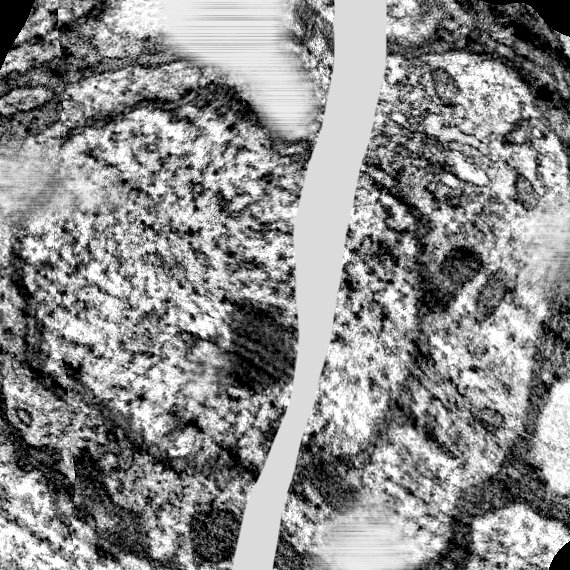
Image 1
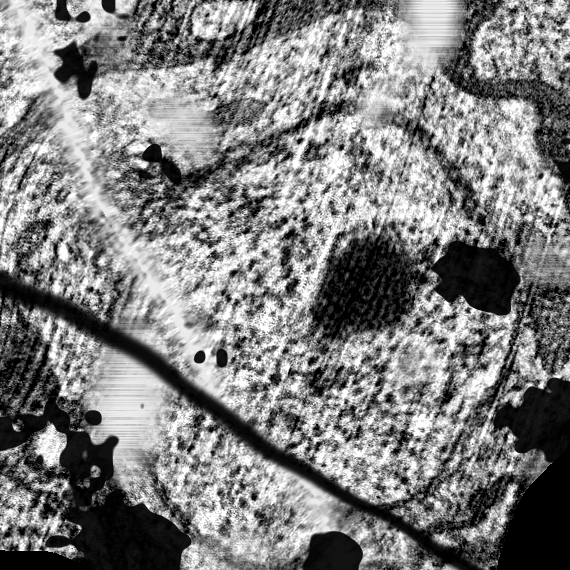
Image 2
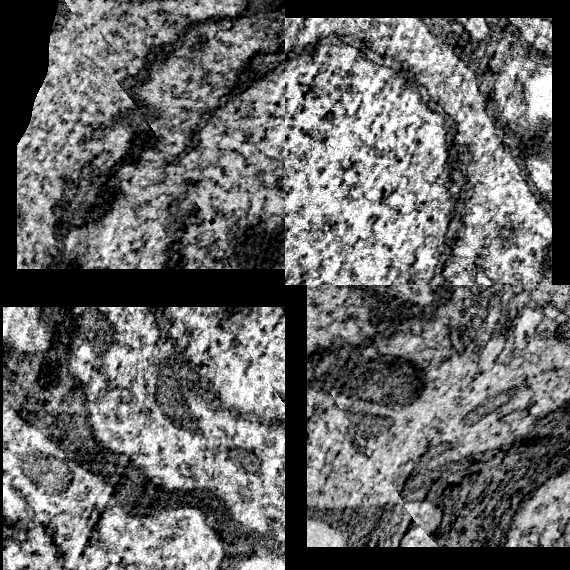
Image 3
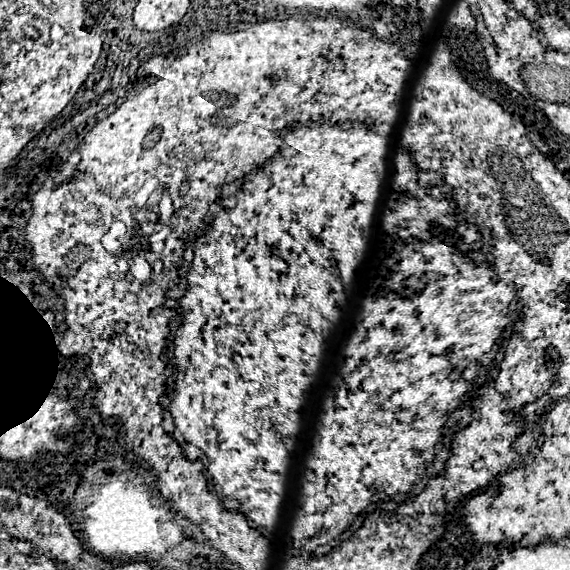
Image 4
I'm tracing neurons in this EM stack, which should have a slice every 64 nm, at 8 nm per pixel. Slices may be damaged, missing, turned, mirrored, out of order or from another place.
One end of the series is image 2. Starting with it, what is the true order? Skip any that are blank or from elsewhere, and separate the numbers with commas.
2, 4, 1, 3

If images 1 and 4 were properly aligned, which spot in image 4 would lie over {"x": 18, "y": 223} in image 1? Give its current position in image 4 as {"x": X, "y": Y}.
{"x": 300, "y": 543}

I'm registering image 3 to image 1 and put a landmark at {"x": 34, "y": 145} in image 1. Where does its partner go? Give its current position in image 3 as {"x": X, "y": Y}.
{"x": 421, "y": 22}

